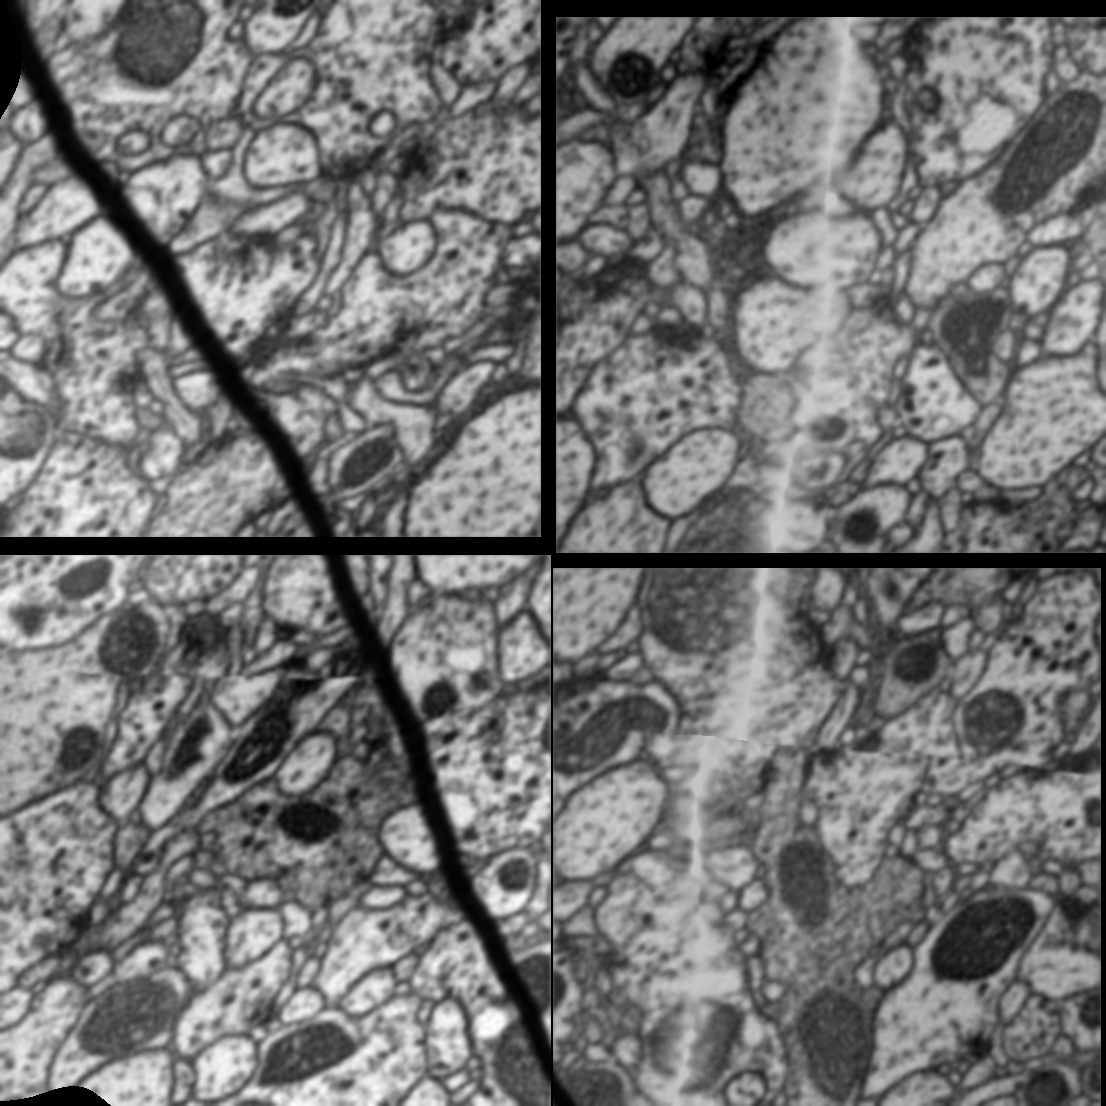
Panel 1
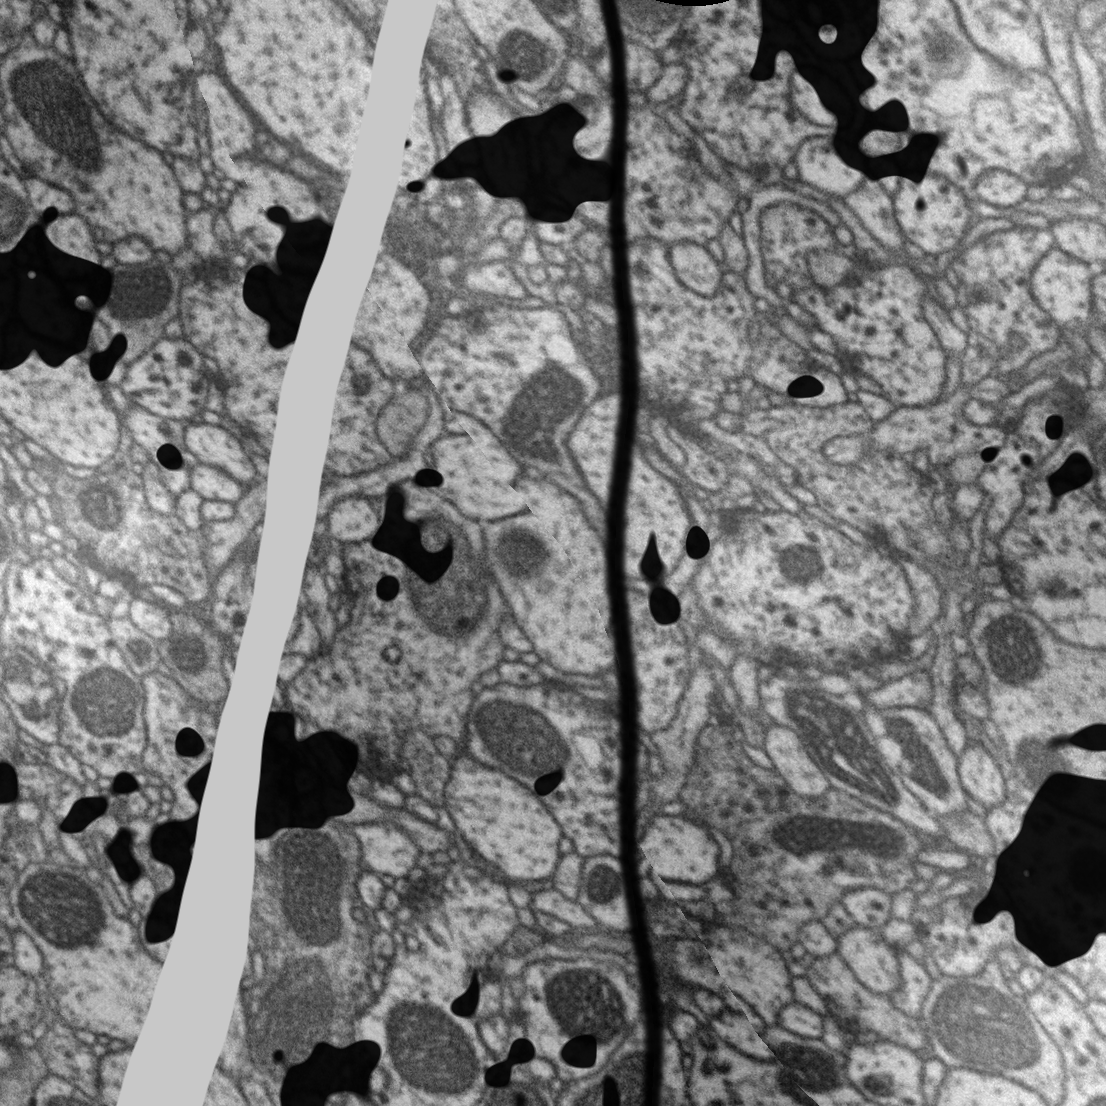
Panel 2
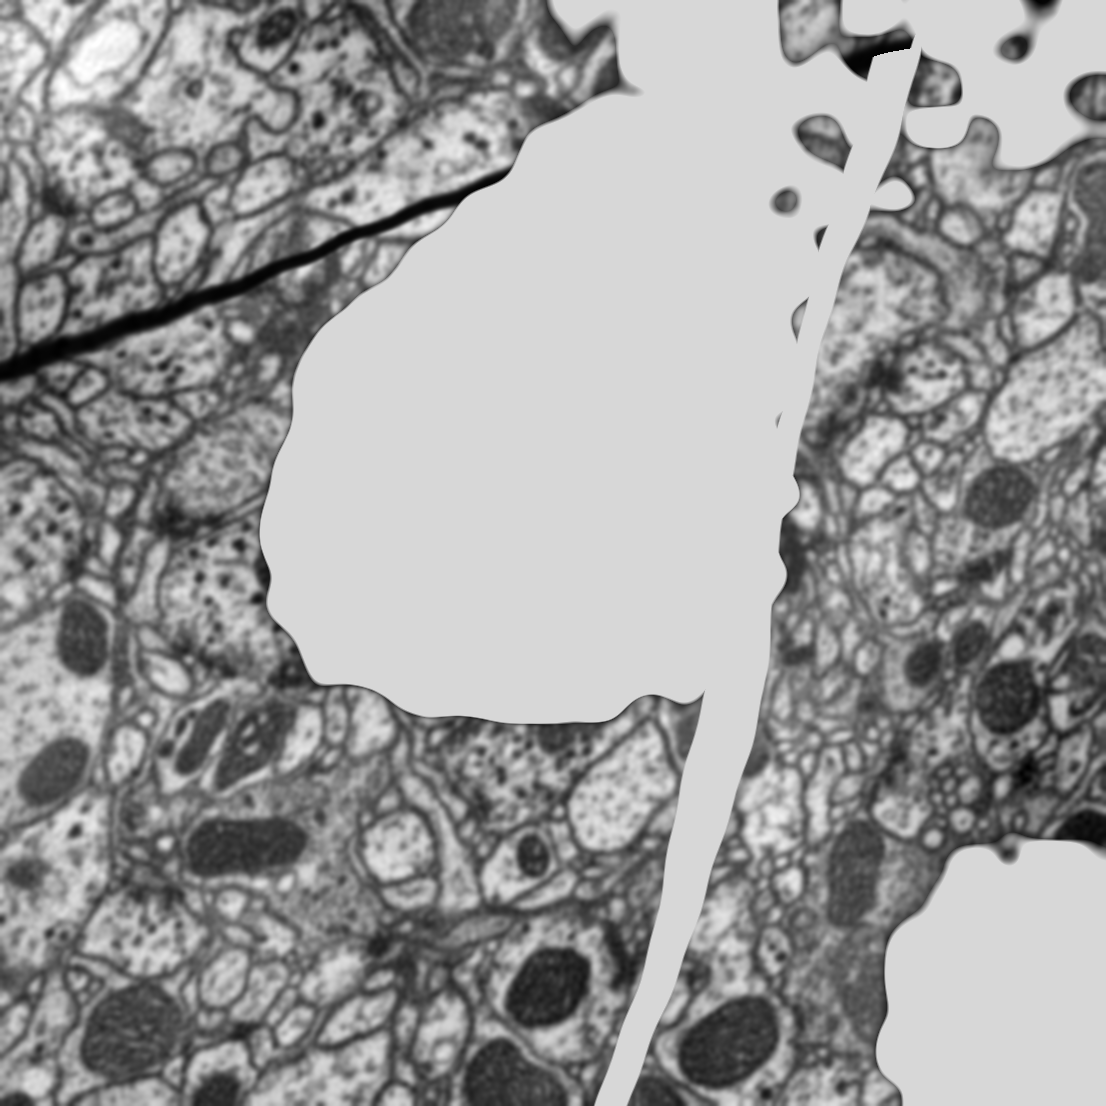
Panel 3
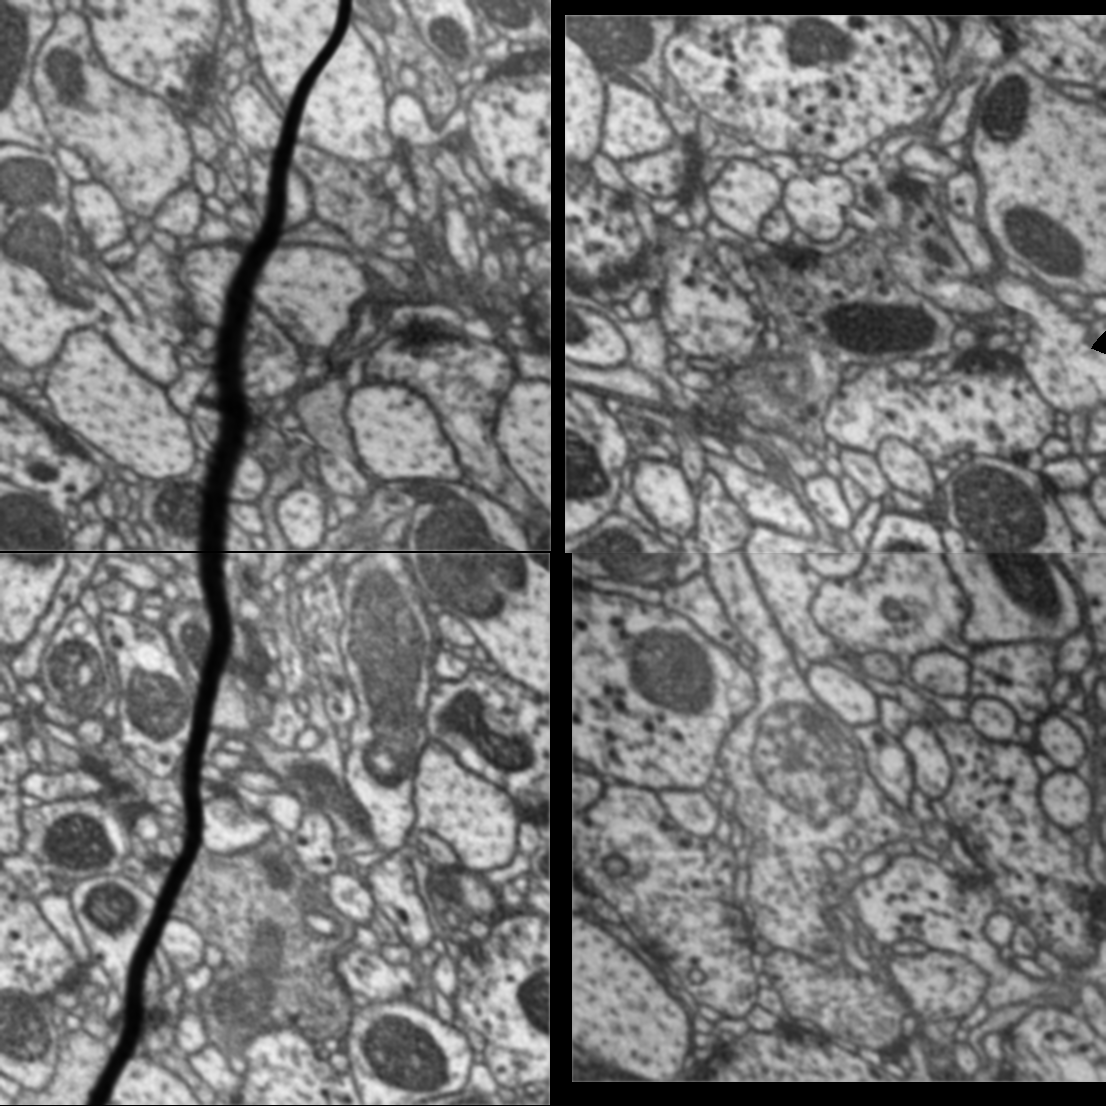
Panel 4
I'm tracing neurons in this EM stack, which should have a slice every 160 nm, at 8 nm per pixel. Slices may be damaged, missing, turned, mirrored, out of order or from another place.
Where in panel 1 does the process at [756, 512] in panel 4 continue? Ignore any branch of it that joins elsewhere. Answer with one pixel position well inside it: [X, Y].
[374, 988]

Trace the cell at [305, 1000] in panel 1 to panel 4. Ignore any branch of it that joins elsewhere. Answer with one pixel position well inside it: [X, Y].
[824, 491]

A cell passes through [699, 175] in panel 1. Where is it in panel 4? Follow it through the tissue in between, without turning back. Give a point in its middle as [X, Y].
[408, 122]

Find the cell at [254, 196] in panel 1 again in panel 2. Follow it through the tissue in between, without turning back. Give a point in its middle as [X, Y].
[874, 206]

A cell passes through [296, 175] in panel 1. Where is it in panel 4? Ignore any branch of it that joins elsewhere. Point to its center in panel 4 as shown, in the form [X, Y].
[855, 704]

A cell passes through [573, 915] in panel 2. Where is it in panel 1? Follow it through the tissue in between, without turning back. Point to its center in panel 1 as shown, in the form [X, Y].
[563, 901]

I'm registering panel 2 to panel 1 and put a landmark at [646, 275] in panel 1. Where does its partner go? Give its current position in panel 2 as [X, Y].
[508, 257]

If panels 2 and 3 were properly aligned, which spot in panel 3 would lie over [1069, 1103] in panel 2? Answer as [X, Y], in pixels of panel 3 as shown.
[50, 1105]

